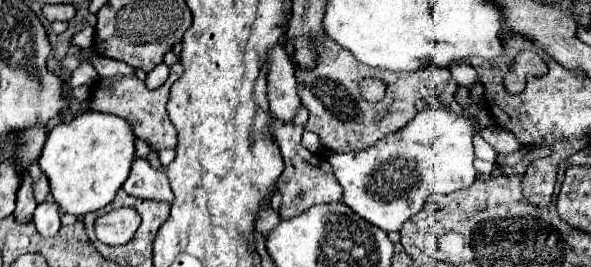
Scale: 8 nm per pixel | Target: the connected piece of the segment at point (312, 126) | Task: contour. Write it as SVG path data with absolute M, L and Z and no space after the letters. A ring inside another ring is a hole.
M290 39L282 45L294 65L294 75L298 81L298 97L302 105L310 111L310 119L306 123L308 131L318 133L322 145L336 153L350 153L366 149L380 139L384 139L390 133L400 131L408 121L416 115L416 101L434 95L440 95L440 101L444 105L450 105L454 101L454 93L458 89L458 83L450 75L448 69L438 69L438 65L426 65L426 69L418 69L414 73L386 73L380 69L370 69L368 65L362 65L358 59L354 59L348 51L338 47L334 41L314 41L314 47L318 51L316 65L312 69L304 69L294 61L294 43ZM364 77L374 77L386 81L388 89L382 101L378 103L366 103L358 95L358 83Z

